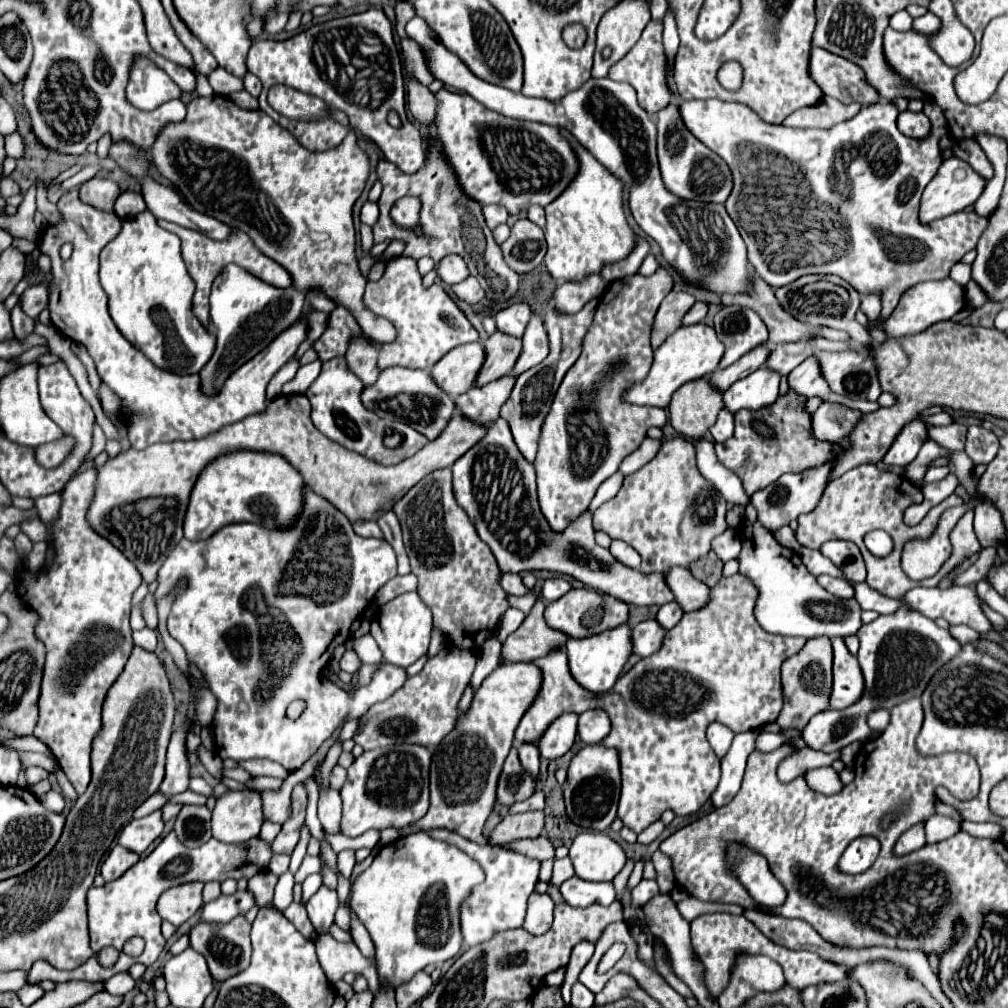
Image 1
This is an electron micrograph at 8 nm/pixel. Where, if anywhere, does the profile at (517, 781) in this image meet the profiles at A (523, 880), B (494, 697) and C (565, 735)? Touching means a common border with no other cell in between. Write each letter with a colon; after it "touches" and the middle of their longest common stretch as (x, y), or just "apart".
A: apart
B: touches (499, 774)
C: apart

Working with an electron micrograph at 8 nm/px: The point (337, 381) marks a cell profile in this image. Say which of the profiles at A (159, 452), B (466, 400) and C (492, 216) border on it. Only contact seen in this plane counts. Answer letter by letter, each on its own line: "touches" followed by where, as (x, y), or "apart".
A: touches (349, 448)
B: apart
C: apart

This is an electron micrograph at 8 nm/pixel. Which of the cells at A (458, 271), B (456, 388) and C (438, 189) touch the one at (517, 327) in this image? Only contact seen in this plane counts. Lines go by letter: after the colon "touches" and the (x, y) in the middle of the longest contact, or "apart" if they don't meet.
A: apart
B: apart
C: touches (507, 305)

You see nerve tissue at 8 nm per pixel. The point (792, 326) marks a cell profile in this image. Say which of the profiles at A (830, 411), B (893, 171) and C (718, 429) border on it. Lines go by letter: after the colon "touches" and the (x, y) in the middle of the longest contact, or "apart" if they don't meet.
A: apart
B: touches (763, 280)
C: apart

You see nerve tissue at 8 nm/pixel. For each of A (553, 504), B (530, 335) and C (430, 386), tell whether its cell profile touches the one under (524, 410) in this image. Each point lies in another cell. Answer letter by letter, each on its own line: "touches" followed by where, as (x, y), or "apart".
A: touches (562, 379)
B: touches (547, 352)
C: apart

